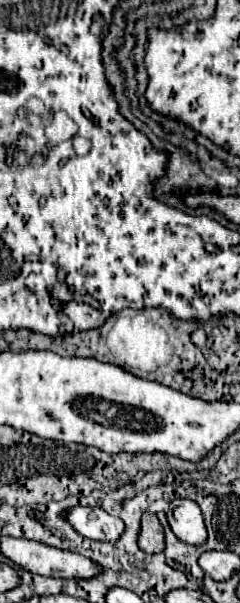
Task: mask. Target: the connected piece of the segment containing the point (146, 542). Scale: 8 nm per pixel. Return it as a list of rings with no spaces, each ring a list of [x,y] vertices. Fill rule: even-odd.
[[[150,511],[142,515],[142,529],[138,535],[138,545],[144,553],[162,553],[164,551],[164,527],[158,517]]]

